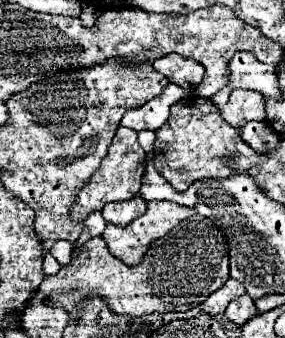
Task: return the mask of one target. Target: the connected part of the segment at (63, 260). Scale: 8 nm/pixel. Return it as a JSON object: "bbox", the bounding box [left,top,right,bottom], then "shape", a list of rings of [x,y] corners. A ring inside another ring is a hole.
{"bbox":[50,241,72,267],"shape":[[[56,241],[54,245],[52,245],[52,249],[50,249],[50,253],[52,253],[52,257],[56,259],[56,261],[60,261],[60,265],[62,267],[66,267],[68,263],[70,263],[70,255],[72,255],[72,243],[68,243],[68,241]]]}

